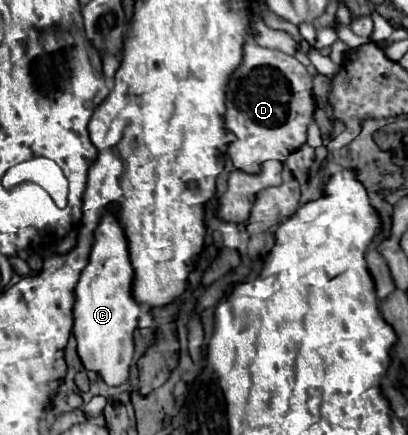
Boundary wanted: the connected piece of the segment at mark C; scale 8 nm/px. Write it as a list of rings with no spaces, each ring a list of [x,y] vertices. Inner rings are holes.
[[[107,212],[95,230],[89,264],[81,272],[75,288],[73,336],[77,340],[77,354],[83,368],[97,372],[109,386],[121,386],[127,382],[133,360],[133,332],[137,328],[141,306],[131,296],[131,282],[133,266],[129,262],[125,232],[113,212]]]

